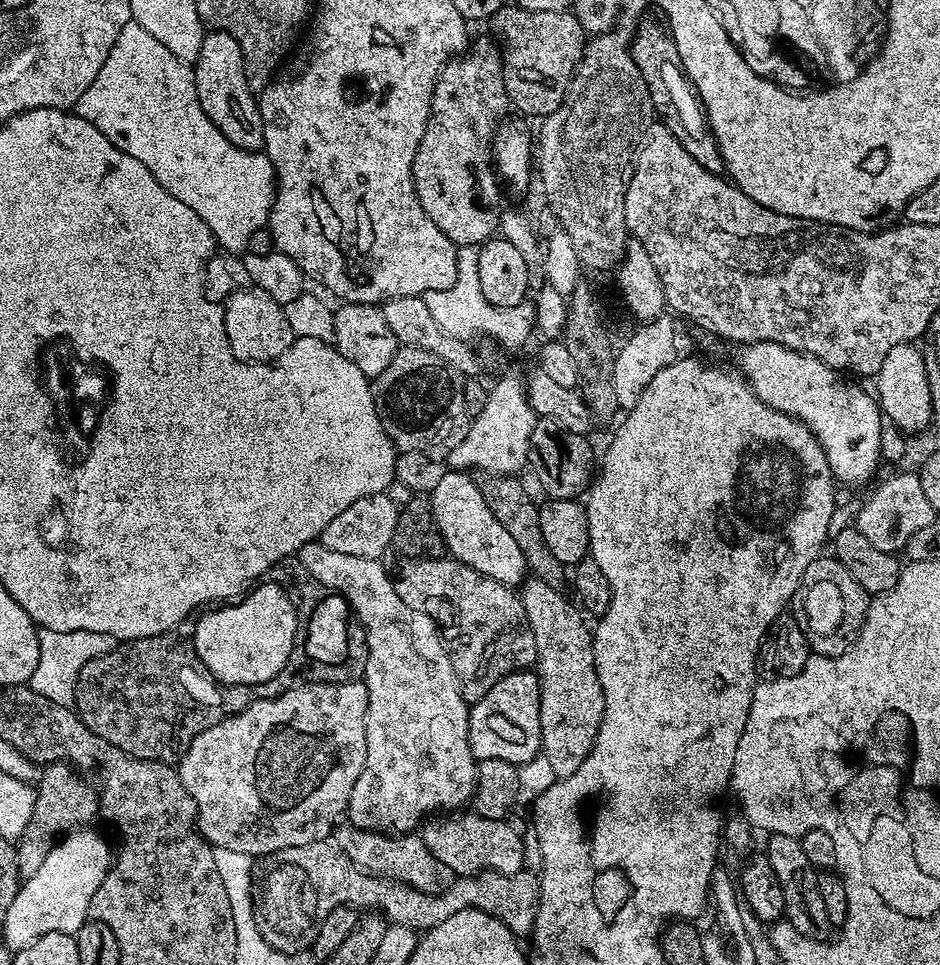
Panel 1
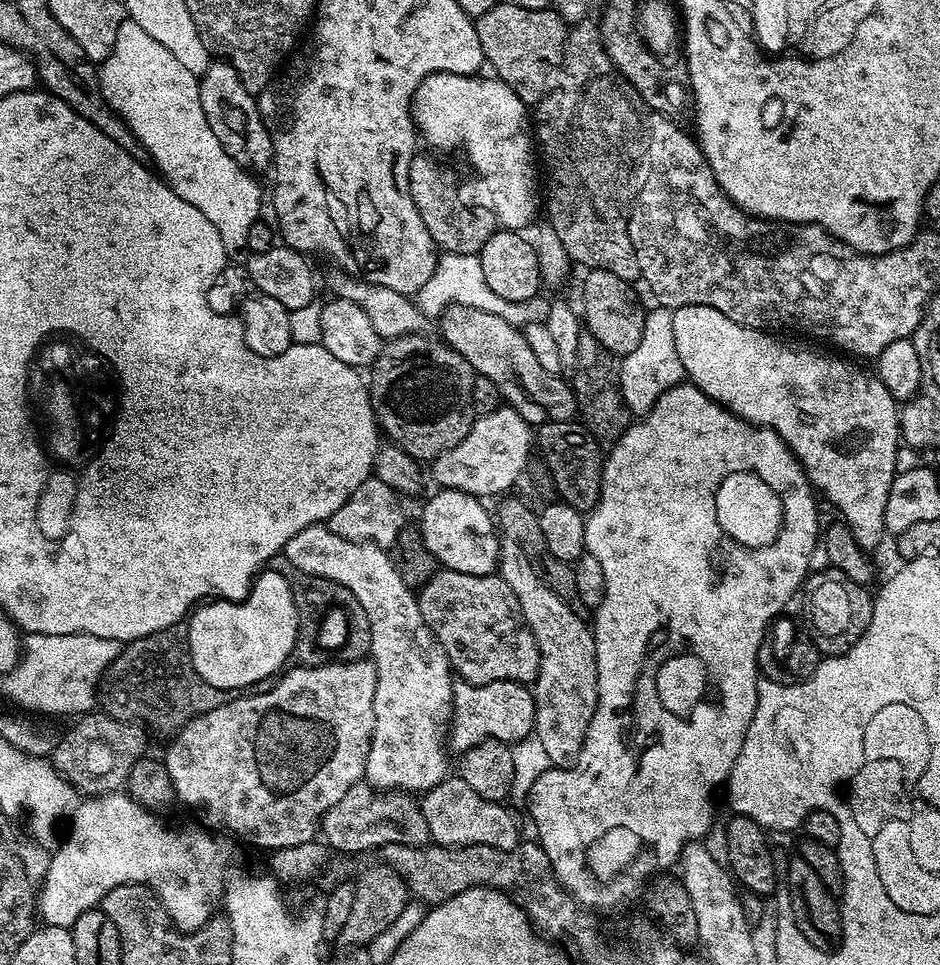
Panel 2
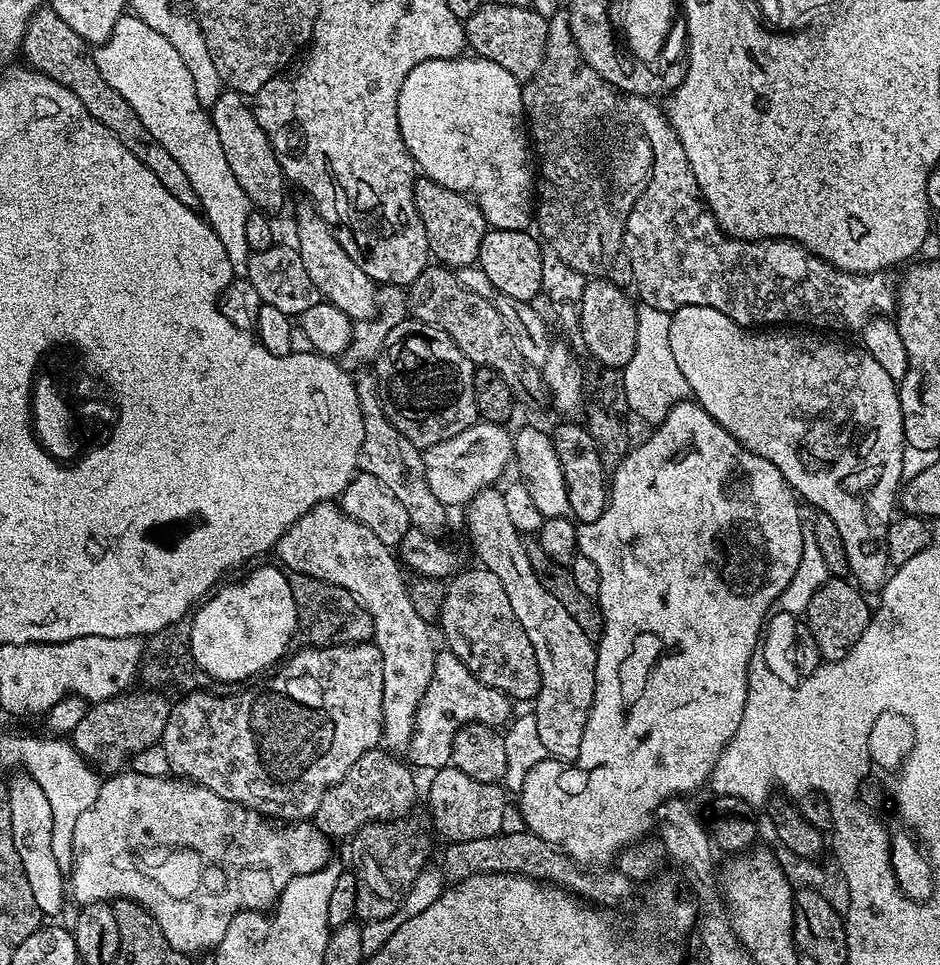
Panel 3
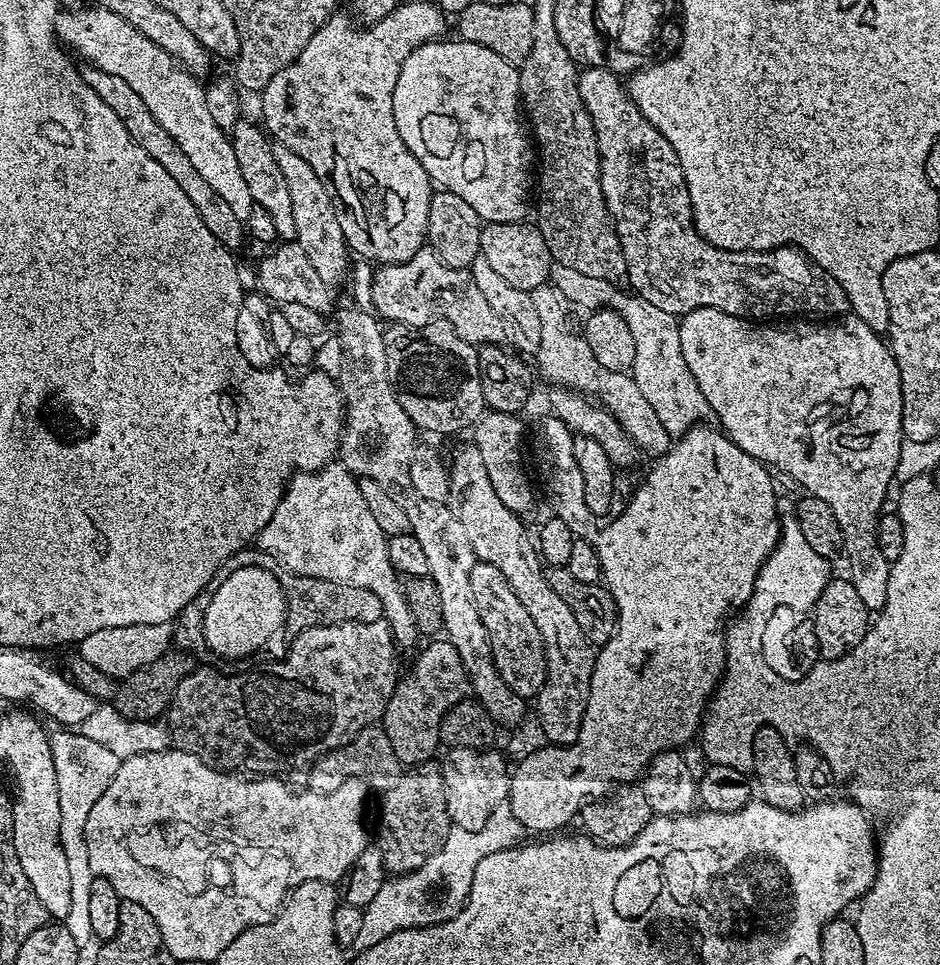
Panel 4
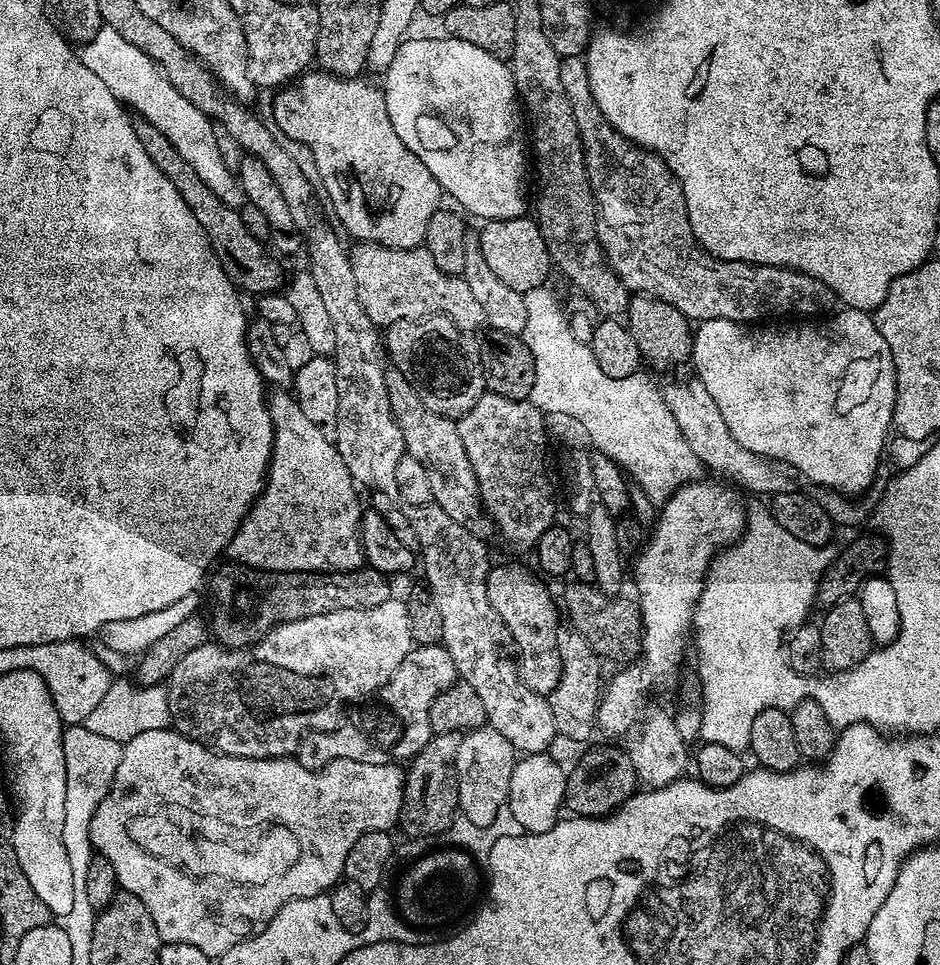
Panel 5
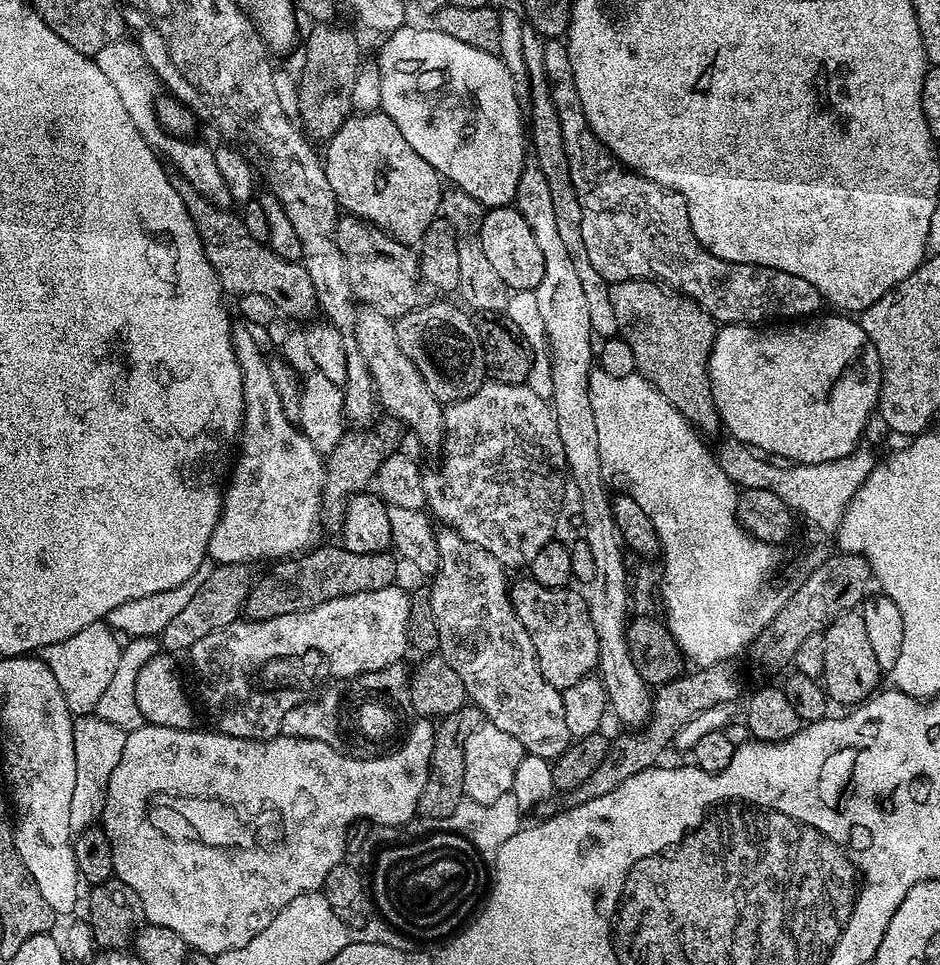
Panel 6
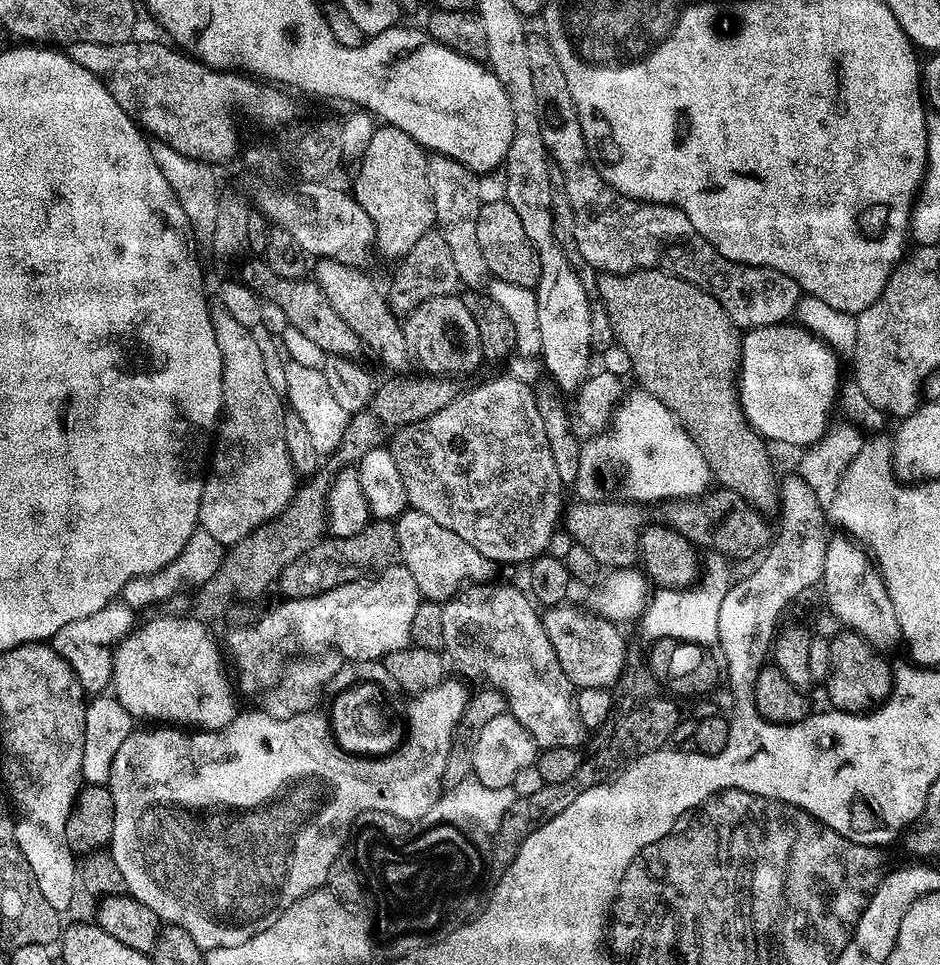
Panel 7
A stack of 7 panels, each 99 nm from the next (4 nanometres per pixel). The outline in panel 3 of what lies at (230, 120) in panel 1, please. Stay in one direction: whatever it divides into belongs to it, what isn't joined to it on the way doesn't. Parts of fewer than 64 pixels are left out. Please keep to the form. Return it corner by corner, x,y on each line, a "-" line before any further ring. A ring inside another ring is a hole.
225,90
220,93
218,102
214,102
210,115
214,130
218,130
218,142
222,142
222,154
226,154
226,162
230,170
234,170
234,178
238,178
238,186
246,190
249,205
265,214
278,211
284,204
284,171
270,138
266,138
262,126
258,126
252,104
239,93

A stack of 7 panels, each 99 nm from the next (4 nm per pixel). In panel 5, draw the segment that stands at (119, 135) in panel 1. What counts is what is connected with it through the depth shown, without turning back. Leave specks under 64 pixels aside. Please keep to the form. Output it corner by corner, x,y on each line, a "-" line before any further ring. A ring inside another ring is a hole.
102,26
98,34
94,34
92,41
79,45
78,55
86,70
98,74
98,78
106,82
110,94
121,97
123,103
137,117
158,126
158,130
162,130
162,134
166,134
166,138
174,142
174,150
178,150
178,154
182,154
182,158
186,158
186,162
194,166
198,178
202,178
202,182
206,182
206,186
210,186
210,190
218,194
218,198
222,198
226,206
239,210
246,203
235,171
226,166
226,162
222,162
222,150
218,150
218,138
213,121
209,120
206,114
202,114
198,106
182,98
182,94
178,94
178,90
170,86
164,71
146,54
142,54
138,46
126,42
126,38
118,34
118,30

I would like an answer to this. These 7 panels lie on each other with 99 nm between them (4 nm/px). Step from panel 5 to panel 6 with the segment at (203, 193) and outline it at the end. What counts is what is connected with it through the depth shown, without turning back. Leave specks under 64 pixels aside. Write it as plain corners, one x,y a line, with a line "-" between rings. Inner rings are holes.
179,174
172,176
174,190
178,190
178,198
188,207
190,218
202,238
202,246
210,266
218,274
218,282
225,293
239,298
246,294
262,294
274,302
277,313
281,317
293,321
307,321
312,311
316,312
318,303
314,282
310,282
310,274
306,274
303,263
286,258
278,258
274,250
267,244
258,242
258,238
250,238
250,230
246,230
243,219
235,216
235,211
227,208
216,208
186,178
-
293,316
293,317
292,317
-
296,319
296,320
295,320

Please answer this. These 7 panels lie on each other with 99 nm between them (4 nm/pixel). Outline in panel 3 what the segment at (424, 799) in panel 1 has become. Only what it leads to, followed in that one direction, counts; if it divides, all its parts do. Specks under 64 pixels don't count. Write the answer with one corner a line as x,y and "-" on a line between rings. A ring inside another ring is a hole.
325,502
314,506
302,518
289,526
286,534
276,544
275,549
283,553
290,571
298,571
315,579
325,580
327,584
337,584
350,590
358,597
364,608
373,618
374,642
382,654
382,714
384,715
384,734
382,744
388,750
407,749
412,740
412,732
416,729
416,711
426,694
426,686
430,686
438,648
432,645
432,632
429,621
418,618
418,610
410,602
408,585
402,573
401,565
394,555
393,549
374,534
362,522
353,516
344,515
335,503

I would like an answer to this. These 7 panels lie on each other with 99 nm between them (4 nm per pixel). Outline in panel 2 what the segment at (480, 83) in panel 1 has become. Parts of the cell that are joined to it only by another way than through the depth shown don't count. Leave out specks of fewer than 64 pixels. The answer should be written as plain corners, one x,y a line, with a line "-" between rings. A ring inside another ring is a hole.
418,154
410,162
410,198
414,198
414,206
418,206
418,214
422,214
422,222
426,222
426,230
430,230
430,238
434,238
440,252
475,256
498,231
496,213
491,207
464,208
455,182
432,156

